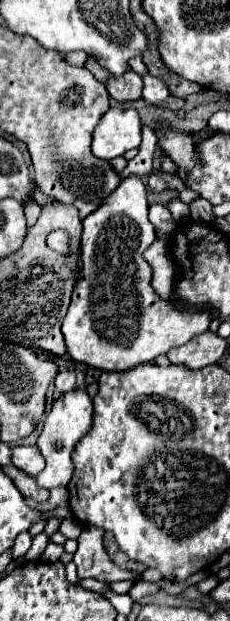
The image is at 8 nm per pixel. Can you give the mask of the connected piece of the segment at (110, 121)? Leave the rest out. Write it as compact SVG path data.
M115 107L115 109L109 109L101 117L101 121L93 133L91 149L99 159L111 161L139 145L141 145L139 113L135 109Z

